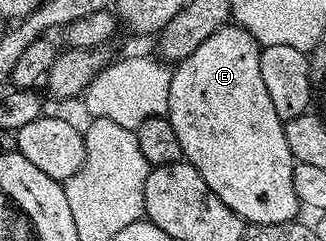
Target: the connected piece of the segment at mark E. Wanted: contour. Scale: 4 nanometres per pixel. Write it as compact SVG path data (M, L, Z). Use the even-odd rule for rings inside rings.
M232 22L225 24L214 34L210 34L210 38L206 38L206 42L202 42L202 46L198 46L198 50L194 50L194 54L190 54L190 58L179 61L172 68L170 98L166 115L170 126L174 126L174 134L178 134L178 142L184 151L184 160L195 166L198 174L202 174L206 186L210 186L210 190L214 190L214 194L218 194L218 198L222 198L222 202L226 202L226 206L230 206L230 210L234 210L234 214L241 216L249 225L286 224L299 217L296 215L302 212L302 205L294 194L294 170L292 169L294 161L290 154L290 146L286 146L285 121L281 120L278 110L274 110L274 106L270 103L270 94L266 94L266 85L262 83L261 47L262 45L245 28Z

